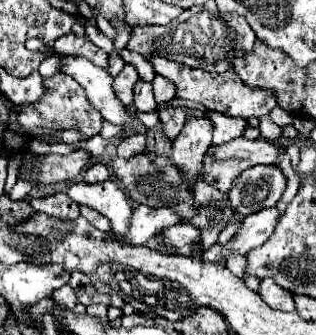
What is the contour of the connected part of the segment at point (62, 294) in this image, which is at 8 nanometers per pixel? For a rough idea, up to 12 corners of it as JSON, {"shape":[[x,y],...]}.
{"shape":[[69,285],[55,291],[55,299],[69,307],[69,301],[77,301],[75,291]]}

